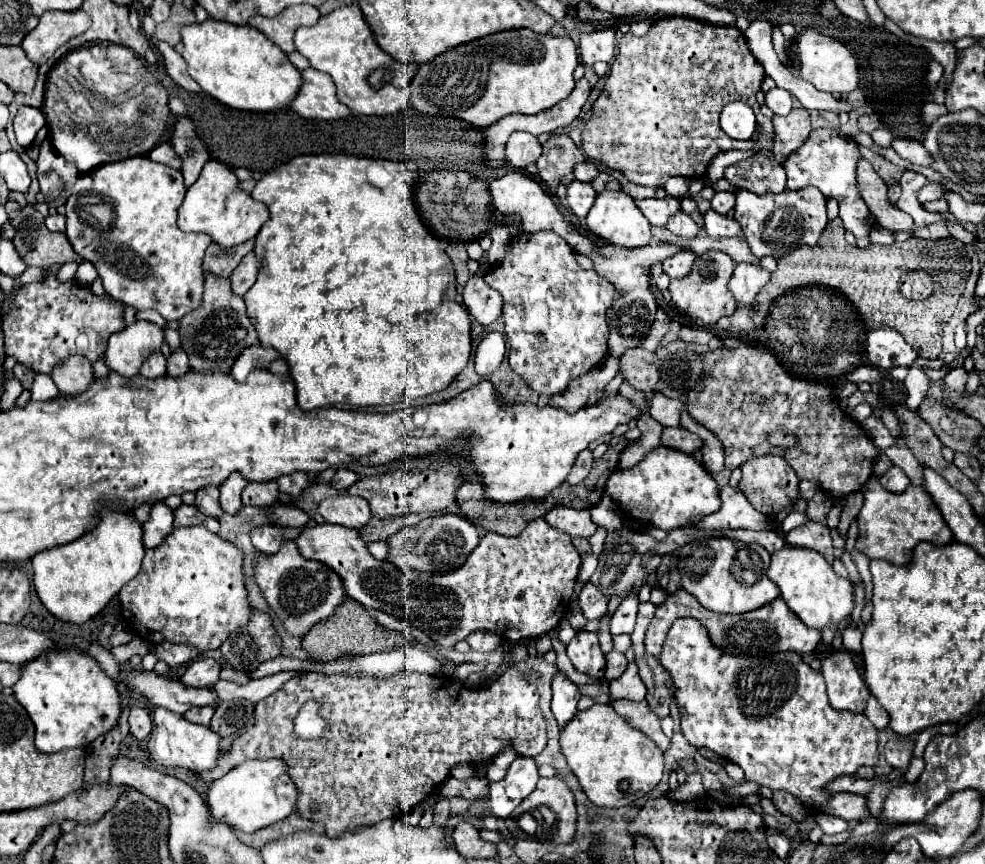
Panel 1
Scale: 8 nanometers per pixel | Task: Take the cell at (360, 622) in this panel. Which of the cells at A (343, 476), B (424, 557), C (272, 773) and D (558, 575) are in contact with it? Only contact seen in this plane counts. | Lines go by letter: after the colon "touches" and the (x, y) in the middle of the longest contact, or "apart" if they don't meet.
A: apart
B: apart
C: apart
D: touches (358, 602)

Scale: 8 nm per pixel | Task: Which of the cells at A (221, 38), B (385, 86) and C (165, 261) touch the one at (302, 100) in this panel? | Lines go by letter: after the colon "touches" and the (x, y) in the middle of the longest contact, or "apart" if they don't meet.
A: touches (299, 90)
B: touches (335, 88)
C: apart

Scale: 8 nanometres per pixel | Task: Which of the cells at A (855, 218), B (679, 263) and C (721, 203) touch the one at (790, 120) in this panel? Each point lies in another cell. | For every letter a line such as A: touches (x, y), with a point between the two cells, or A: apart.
A: touches (799, 148)
B: apart
C: apart

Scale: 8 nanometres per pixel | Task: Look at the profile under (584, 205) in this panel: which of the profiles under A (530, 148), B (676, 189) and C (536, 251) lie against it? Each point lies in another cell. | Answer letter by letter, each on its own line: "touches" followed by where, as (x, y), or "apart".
A: apart
B: apart
C: apart

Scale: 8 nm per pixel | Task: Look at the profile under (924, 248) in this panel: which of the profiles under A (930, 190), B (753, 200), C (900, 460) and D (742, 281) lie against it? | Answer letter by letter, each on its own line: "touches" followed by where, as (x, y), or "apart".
A: apart
B: touches (806, 245)
C: apart
D: touches (762, 288)

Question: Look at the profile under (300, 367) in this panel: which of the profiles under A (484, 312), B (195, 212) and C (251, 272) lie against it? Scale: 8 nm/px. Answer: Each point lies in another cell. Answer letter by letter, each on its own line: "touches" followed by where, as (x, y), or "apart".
A: touches (467, 310)
B: touches (267, 209)
C: touches (257, 274)

